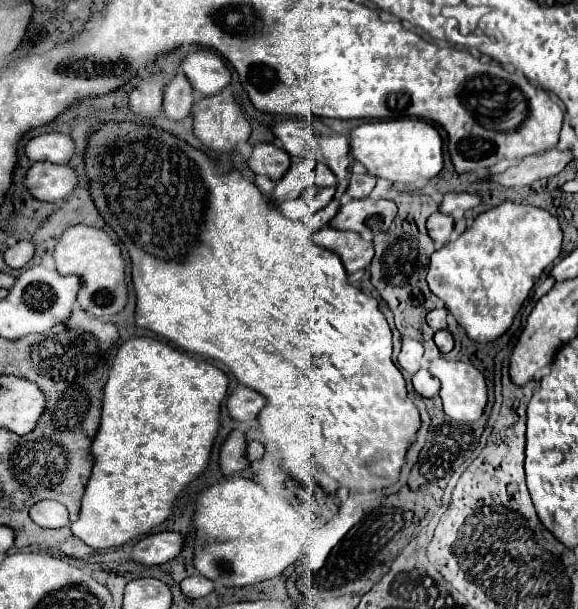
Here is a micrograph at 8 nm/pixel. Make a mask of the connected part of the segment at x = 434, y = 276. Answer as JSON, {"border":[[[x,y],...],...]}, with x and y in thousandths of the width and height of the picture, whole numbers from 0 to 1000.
{"border":[[[869,332],[865,338],[834,348],[820,361],[817,374],[796,384],[792,394],[772,401],[768,407],[754,411],[744,420],[737,463],[744,476],[772,499],[772,506],[782,512],[789,529],[806,542],[810,555],[841,565],[882,542],[896,509],[903,506],[927,460],[969,420],[969,404],[972,404],[972,381],[965,361],[955,351],[913,335]]]}

